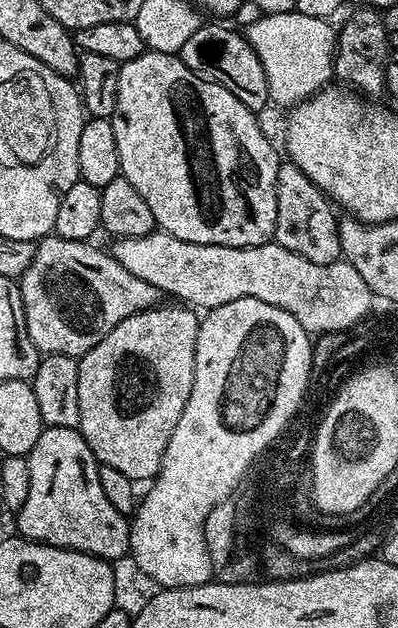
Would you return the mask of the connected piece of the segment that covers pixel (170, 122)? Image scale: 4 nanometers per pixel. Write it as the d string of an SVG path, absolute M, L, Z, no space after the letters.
M148 49L141 56L120 65L117 80L117 108L110 117L113 132L117 135L117 156L121 156L119 173L125 180L129 180L129 184L133 184L133 188L137 188L137 192L141 192L145 204L149 204L150 210L153 211L158 229L166 234L177 236L177 240L189 240L193 244L236 246L237 248L263 246L274 239L277 224L277 168L281 158L280 155L275 155L266 132L259 127L259 122L255 118L258 118L256 111L241 104L241 100L237 100L233 92L221 88L221 84L194 74L178 54L162 54Z

